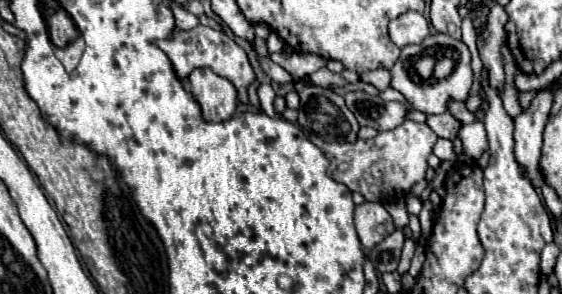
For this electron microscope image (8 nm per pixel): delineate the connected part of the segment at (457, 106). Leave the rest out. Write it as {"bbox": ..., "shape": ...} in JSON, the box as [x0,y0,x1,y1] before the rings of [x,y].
{"bbox":[448,99,476,125],"shape":[[[450,99],[448,101],[448,113],[454,119],[458,119],[462,125],[476,121],[476,113],[472,113],[472,111],[466,109],[466,101],[454,101],[454,99]]]}

